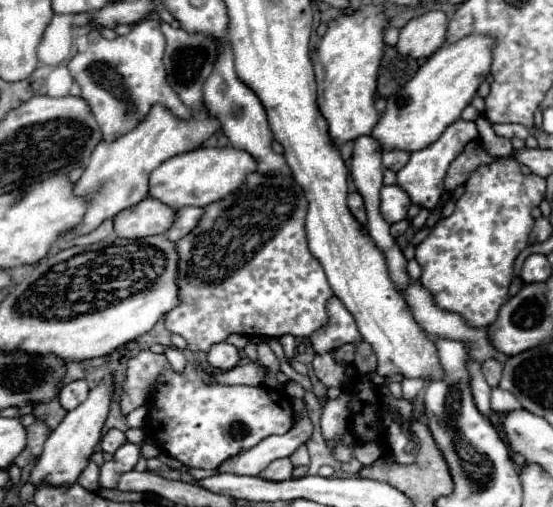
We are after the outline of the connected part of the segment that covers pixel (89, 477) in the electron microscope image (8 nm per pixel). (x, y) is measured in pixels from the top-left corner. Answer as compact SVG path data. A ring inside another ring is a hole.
M89 461L89 465L85 467L85 471L81 473L79 481L77 481L81 487L89 489L89 491L97 491L101 485L99 485L99 467L95 461Z

